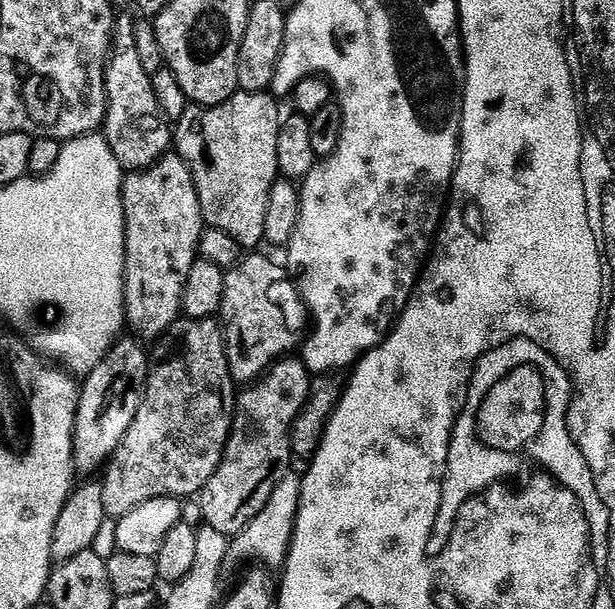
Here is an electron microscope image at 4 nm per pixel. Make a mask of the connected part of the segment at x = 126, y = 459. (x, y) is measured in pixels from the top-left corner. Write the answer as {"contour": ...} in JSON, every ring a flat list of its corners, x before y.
{"contour":[[184,317,159,336,156,345,156,355,154,351,154,362,148,372,138,413,130,429,126,429,124,440,118,445,114,458,107,464,103,472,105,475,102,476,104,514,113,520,120,519,130,513,130,509,158,497,183,500,184,495,199,496,210,477,214,477,232,432,238,387,228,368,221,324,215,318]]}

